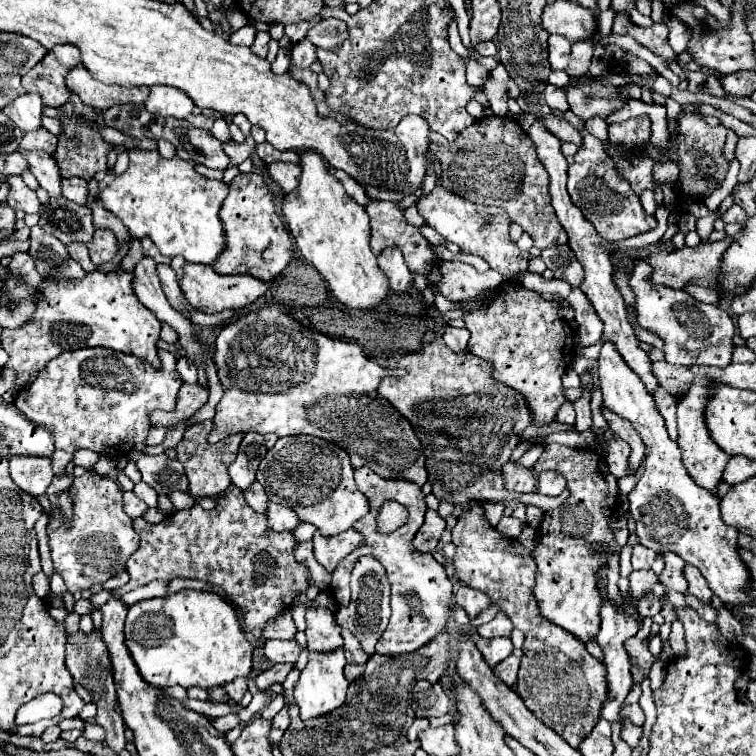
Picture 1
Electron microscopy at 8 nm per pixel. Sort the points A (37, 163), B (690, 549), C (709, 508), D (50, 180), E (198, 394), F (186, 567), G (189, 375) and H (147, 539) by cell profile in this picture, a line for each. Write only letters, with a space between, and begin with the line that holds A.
A D
B C
E
F H
G

